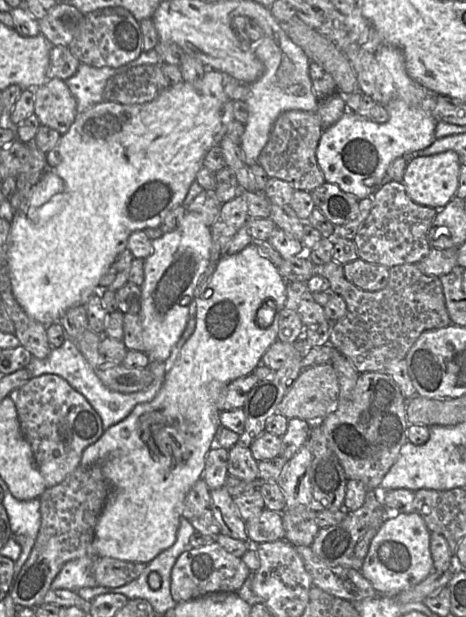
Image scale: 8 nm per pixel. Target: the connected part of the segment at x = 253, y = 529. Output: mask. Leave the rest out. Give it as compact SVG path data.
M266 508L257 517L246 522L246 532L251 544L273 542L285 538L281 514Z

